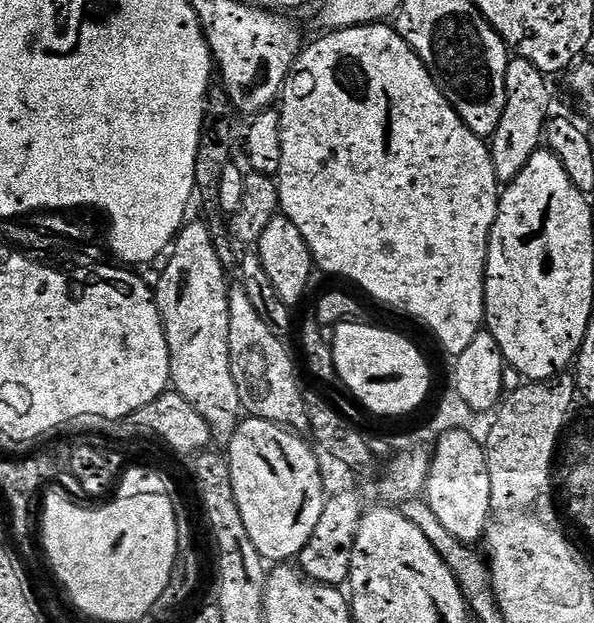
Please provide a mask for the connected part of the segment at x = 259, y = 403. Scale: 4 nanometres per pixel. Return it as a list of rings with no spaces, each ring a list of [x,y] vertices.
[[[241,285],[229,289],[229,356],[231,377],[235,377],[235,389],[239,389],[242,408],[252,418],[266,419],[287,427],[294,433],[309,431],[306,396],[301,395],[301,383],[297,380],[297,367],[285,348],[286,340],[271,333]]]

